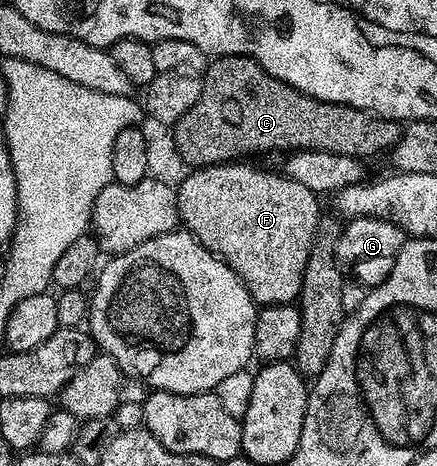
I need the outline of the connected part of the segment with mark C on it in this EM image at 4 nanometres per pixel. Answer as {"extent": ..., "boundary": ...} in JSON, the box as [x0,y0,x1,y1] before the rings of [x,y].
{"extent":[172,57,403,167],"boundary":[[[218,57],[210,60],[205,76],[201,78],[201,94],[195,107],[191,107],[191,111],[187,111],[187,115],[183,115],[183,119],[179,119],[172,128],[175,147],[186,165],[204,167],[233,163],[238,159],[253,159],[256,153],[273,153],[276,149],[314,149],[370,159],[384,149],[385,152],[392,150],[399,143],[403,125],[400,121],[377,117],[365,109],[308,97],[295,87],[283,83],[283,79],[275,79],[275,75],[249,57]]]}

